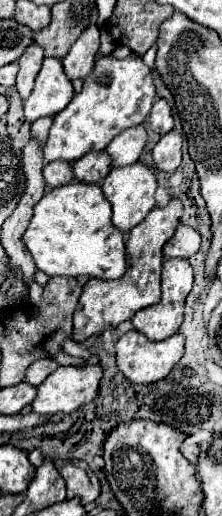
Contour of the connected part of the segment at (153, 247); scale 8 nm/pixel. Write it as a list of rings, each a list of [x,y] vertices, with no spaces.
[[[171,200],[165,208],[153,208],[143,222],[139,222],[127,240],[127,272],[119,280],[89,280],[83,286],[77,308],[73,312],[73,340],[83,342],[91,336],[99,336],[107,326],[117,328],[121,322],[131,320],[133,314],[145,306],[157,304],[161,300],[161,264],[163,264],[163,244],[173,236],[183,206],[179,200]]]

